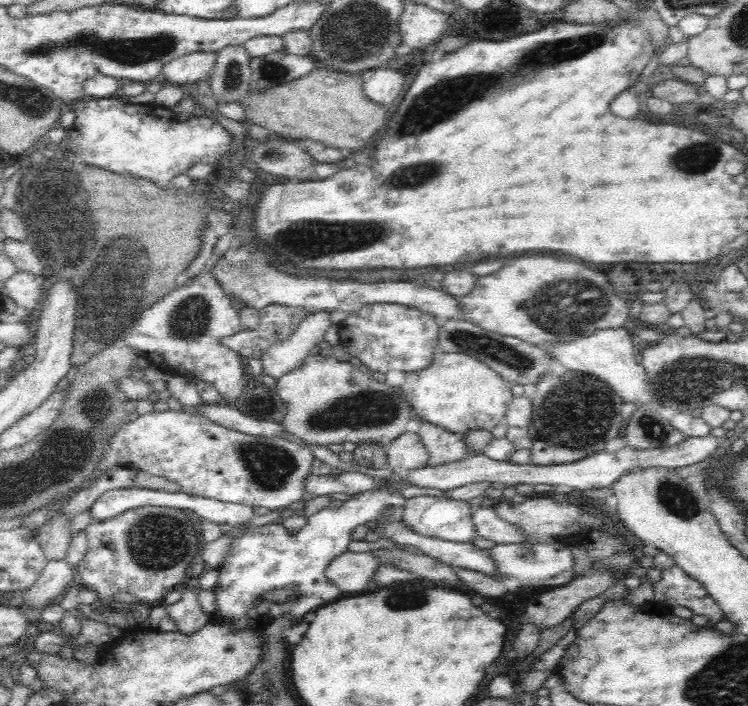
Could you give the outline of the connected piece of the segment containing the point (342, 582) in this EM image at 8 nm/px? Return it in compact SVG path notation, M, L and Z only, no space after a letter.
M346 551L332 558L324 576L335 584L340 592L354 594L370 588L372 574L378 566L375 556L370 551L360 553Z

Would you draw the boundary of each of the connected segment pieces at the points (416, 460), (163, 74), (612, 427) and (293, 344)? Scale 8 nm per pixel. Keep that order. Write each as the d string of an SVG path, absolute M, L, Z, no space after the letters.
M406 431L392 440L387 452L388 468L404 478L411 470L422 468L428 460L426 447L418 438L418 433Z
M195 52L186 56L179 56L164 64L160 68L157 81L183 86L188 84L200 84L203 78L214 67L216 54L209 52Z
M566 371L560 376L548 372L534 383L535 391L530 398L533 412L530 425L527 427L529 437L532 439L532 464L571 463L602 451L606 442L622 434L625 421L621 409L625 402L606 382L590 380L590 376L588 373L578 371Z
M326 310L312 312L287 340L276 342L268 348L261 360L263 373L278 379L296 370L310 356L310 350L324 341L330 316Z

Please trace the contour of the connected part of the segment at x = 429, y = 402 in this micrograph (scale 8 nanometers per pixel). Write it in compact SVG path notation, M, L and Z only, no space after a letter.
M460 352L433 355L430 364L416 372L407 372L400 391L421 419L453 433L468 430L491 431L504 419L512 400L513 385L474 356Z

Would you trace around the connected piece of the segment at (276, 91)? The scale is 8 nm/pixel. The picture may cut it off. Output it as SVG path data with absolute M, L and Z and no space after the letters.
M309 72L308 76L280 84L272 88L258 88L258 90L246 90L236 103L242 105L242 122L254 126L262 126L274 134L284 136L284 139L294 140L294 138L304 138L304 140L318 140L326 146L334 148L348 148L348 150L358 150L364 144L368 144L382 128L386 120L386 110L380 105L368 102L368 98L362 94L362 80L358 76L346 76L346 80L336 80L334 84L326 84L328 80L324 78L322 72Z

